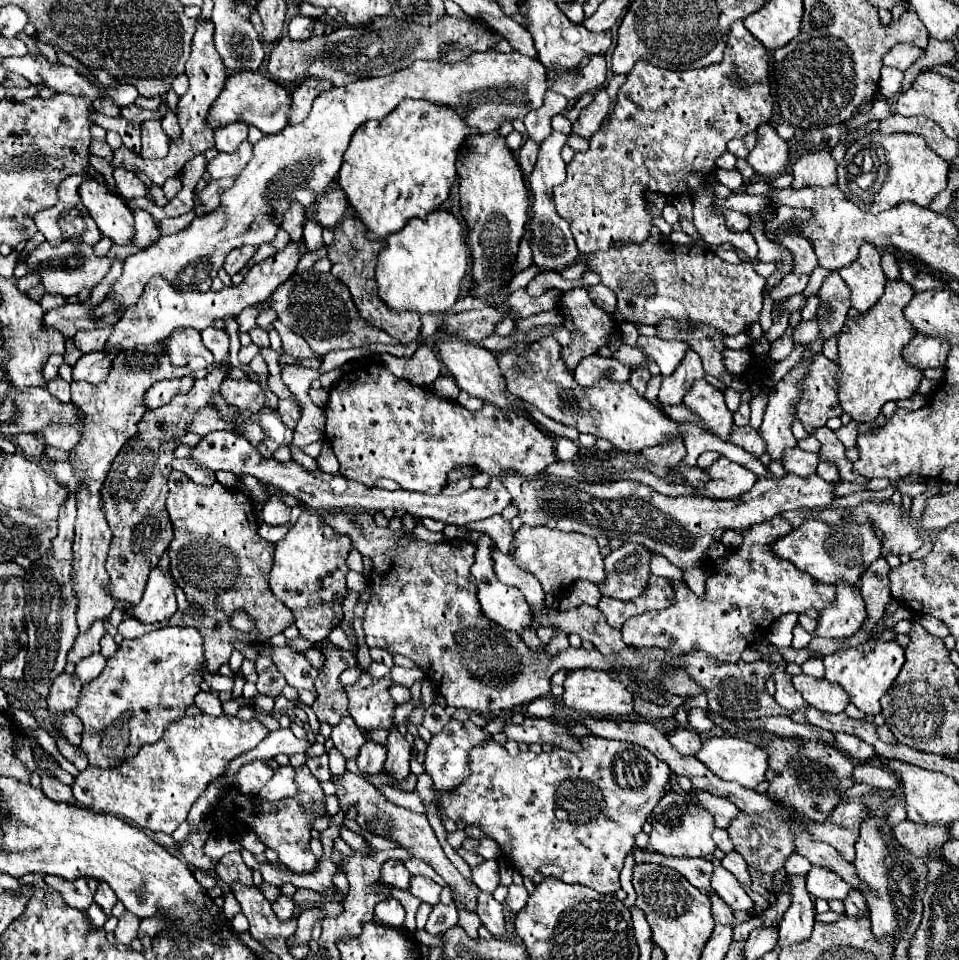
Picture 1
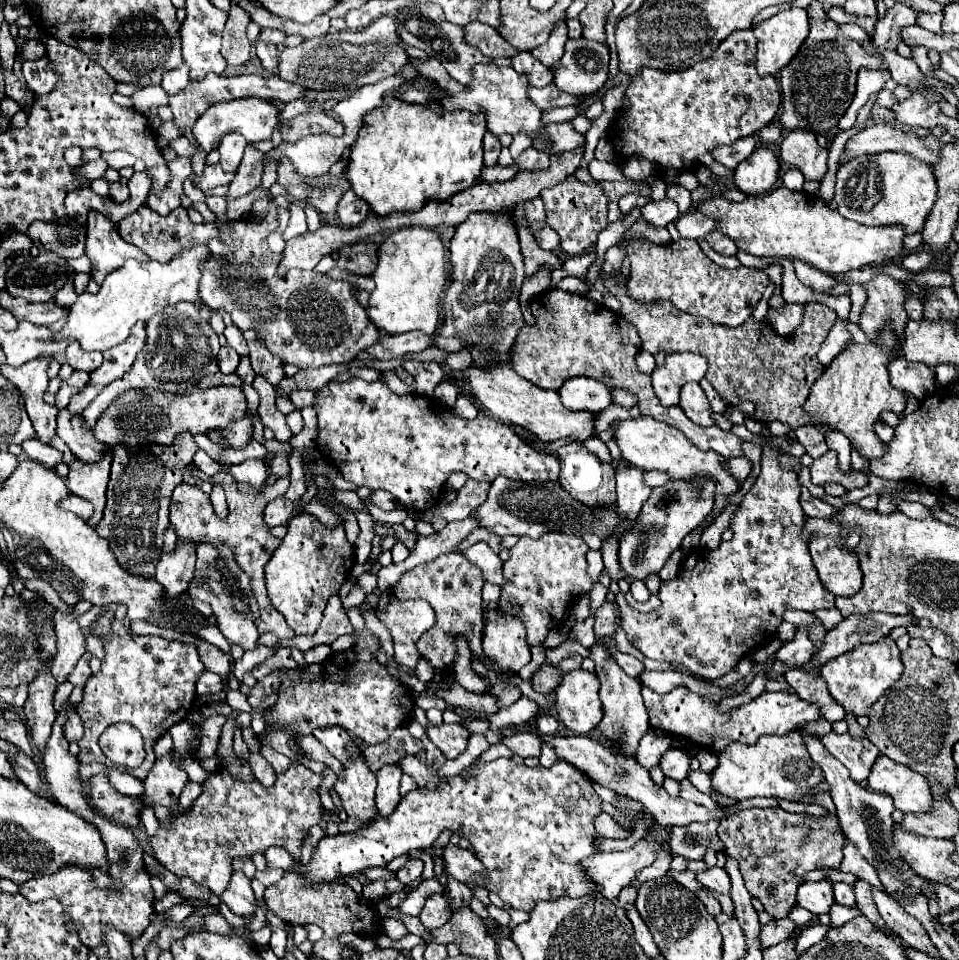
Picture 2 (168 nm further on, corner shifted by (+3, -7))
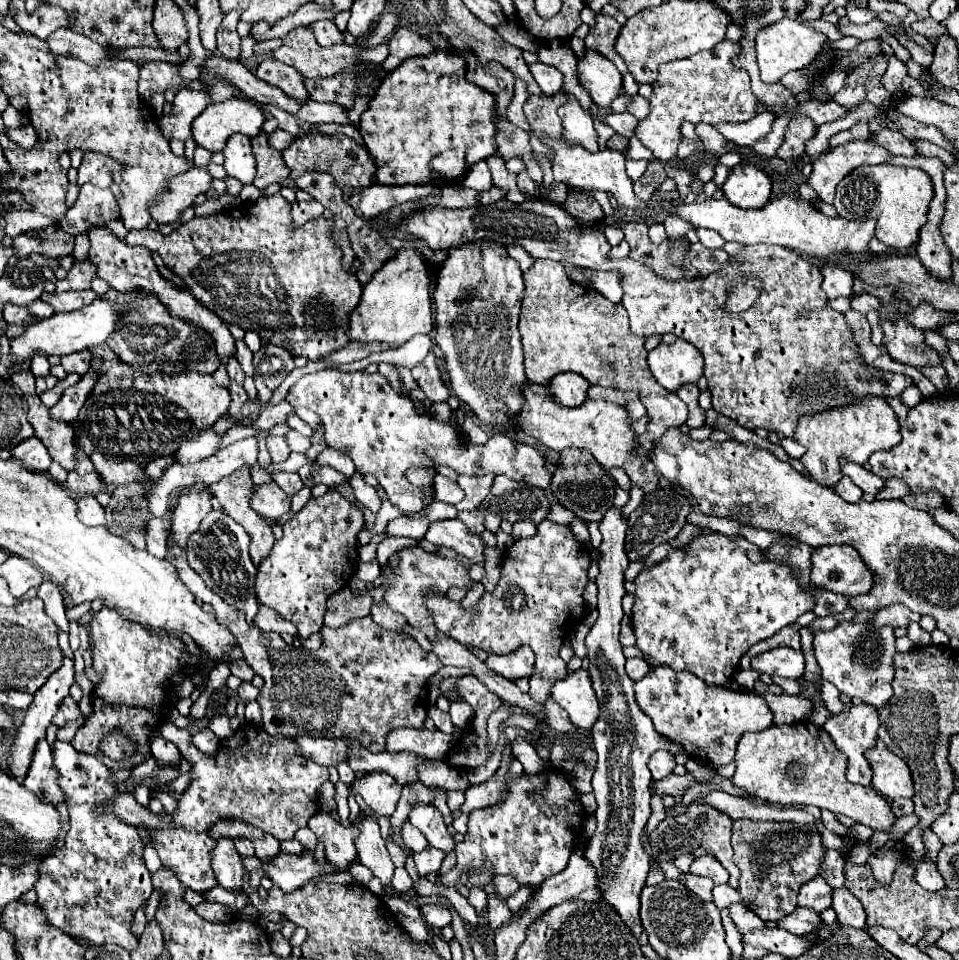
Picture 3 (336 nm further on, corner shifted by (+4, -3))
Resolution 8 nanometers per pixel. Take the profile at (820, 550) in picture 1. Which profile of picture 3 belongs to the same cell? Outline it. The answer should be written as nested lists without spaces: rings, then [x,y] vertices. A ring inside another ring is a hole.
[[[822,546],[812,554],[812,582],[846,596],[866,594],[872,588],[872,572],[850,546]]]

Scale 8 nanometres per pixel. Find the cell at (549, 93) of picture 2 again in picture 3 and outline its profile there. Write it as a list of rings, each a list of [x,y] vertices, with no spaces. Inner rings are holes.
[[[558,92],[552,96],[546,96],[546,94],[536,96],[534,94],[526,100],[524,114],[536,136],[540,136],[540,134],[548,134],[552,138],[562,136],[562,124],[556,114],[556,110],[558,110],[558,106],[562,106],[562,102],[566,102],[564,92]]]

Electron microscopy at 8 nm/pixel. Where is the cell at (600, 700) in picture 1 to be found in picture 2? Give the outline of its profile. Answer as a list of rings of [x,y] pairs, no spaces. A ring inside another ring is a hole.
[[[571,670],[563,676],[561,684],[555,688],[555,710],[561,718],[561,722],[573,730],[575,734],[587,734],[589,730],[593,730],[597,726],[597,722],[601,720],[603,712],[601,712],[601,702],[599,702],[599,680],[595,678],[593,672],[585,672],[585,670]]]

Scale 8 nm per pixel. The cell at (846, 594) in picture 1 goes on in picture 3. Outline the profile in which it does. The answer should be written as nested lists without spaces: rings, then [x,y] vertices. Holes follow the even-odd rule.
[[[778,646],[756,656],[752,660],[752,668],[770,676],[778,674],[784,678],[800,678],[804,676],[804,654],[788,646]]]

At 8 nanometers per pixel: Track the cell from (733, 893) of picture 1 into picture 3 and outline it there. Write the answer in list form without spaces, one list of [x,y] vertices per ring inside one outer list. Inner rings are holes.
[[[704,854],[704,856],[696,858],[690,866],[690,874],[706,876],[706,878],[714,880],[714,884],[726,884],[728,882],[726,870],[722,868],[722,864],[712,854]]]

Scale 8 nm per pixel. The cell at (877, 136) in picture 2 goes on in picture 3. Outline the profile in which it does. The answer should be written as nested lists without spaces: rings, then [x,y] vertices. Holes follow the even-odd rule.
[[[874,138],[852,140],[838,148],[832,148],[820,154],[814,160],[814,170],[808,178],[808,184],[816,190],[818,198],[832,204],[836,184],[854,168],[862,164],[880,164],[892,158],[892,154],[878,144]]]

